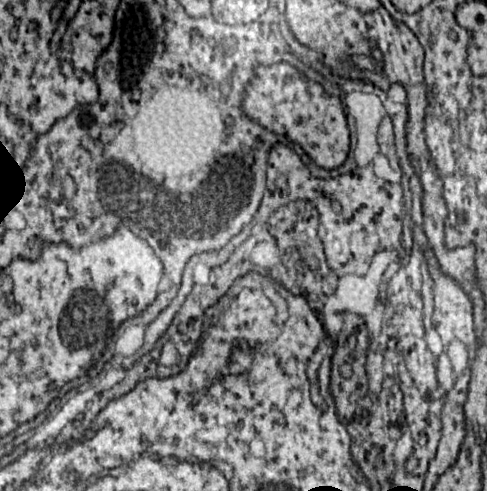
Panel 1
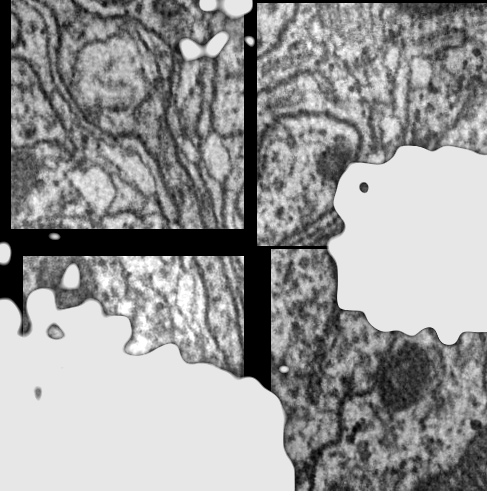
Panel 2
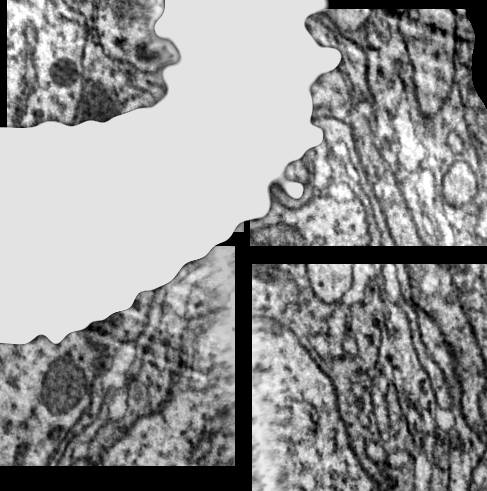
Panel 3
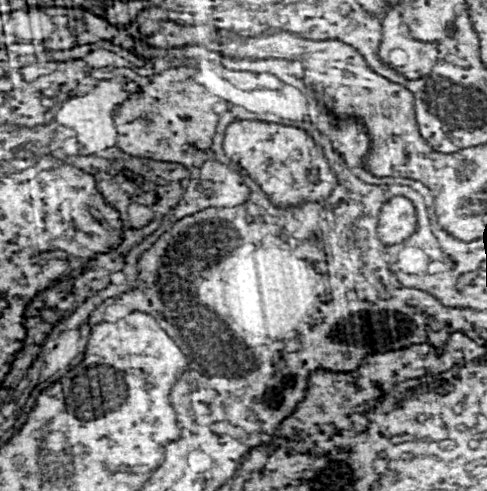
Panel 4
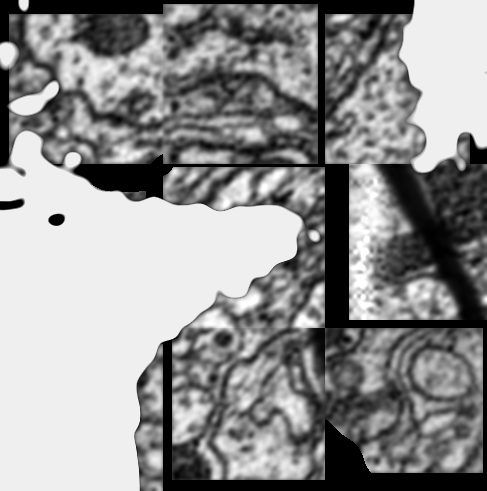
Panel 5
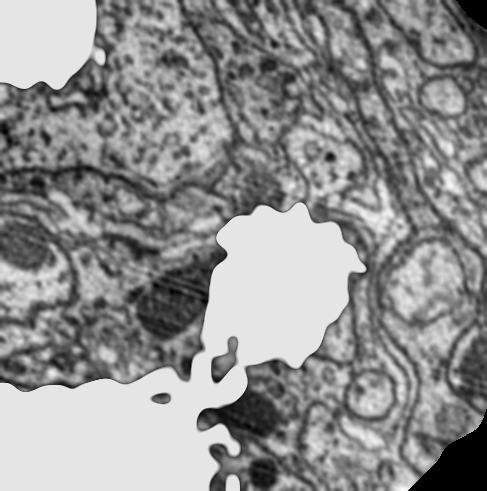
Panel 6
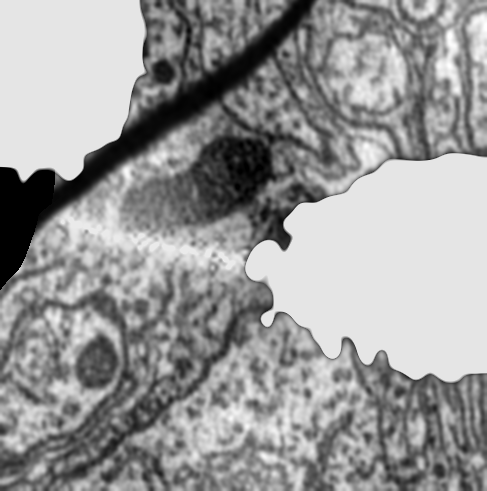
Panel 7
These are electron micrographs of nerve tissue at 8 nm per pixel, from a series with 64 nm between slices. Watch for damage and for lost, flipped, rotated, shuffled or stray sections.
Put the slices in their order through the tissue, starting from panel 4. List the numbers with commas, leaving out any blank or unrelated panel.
4, 1, 5, 3, 6, 7, 2

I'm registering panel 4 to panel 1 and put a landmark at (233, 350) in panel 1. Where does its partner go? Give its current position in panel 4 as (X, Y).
(49, 251)

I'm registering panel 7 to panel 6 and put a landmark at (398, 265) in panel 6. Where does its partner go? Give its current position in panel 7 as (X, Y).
(359, 105)

